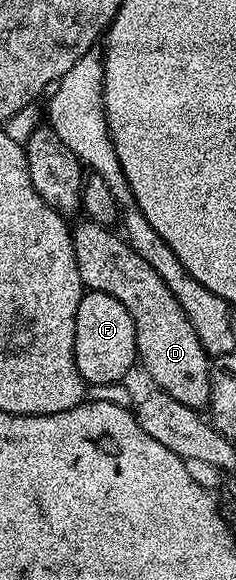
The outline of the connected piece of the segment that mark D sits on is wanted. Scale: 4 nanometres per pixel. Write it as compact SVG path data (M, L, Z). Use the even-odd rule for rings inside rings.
M88 218L82 219L80 225L71 229L74 258L78 262L78 274L82 278L85 289L102 294L110 294L126 306L126 310L136 323L136 351L139 363L144 364L148 376L153 380L159 391L170 394L178 402L188 408L204 410L209 407L208 399L212 393L212 370L208 351L202 346L198 334L194 334L194 326L190 326L190 318L186 318L186 310L178 306L178 298L170 294L166 282L158 278L158 270L142 258L142 254L135 252L123 235L112 233L111 227L103 224L94 224Z

